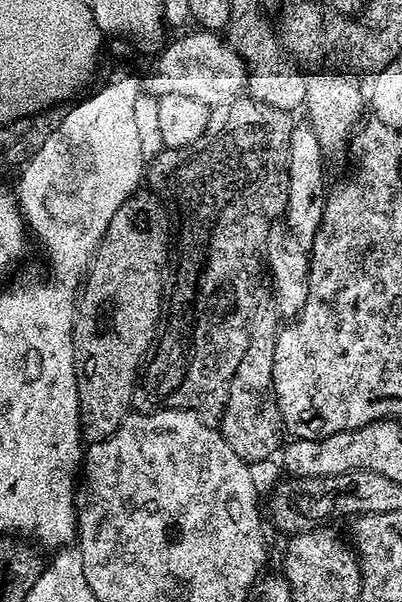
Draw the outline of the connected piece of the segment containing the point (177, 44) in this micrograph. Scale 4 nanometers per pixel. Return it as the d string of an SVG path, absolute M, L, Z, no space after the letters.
M195 31L177 35L180 37L155 57L157 60L152 73L143 77L143 91L157 98L164 94L183 94L197 102L206 102L210 109L226 106L226 102L234 102L245 91L248 70L244 66L244 60L229 46L227 39L221 38L217 33Z

